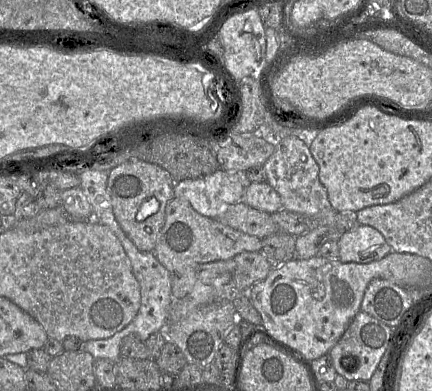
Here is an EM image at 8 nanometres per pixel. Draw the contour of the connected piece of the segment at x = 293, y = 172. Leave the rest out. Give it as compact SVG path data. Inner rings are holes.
M297 136L284 138L275 147L275 151L263 166L267 182L281 197L283 209L305 215L315 215L333 210L327 191L319 180L319 166L309 147Z

